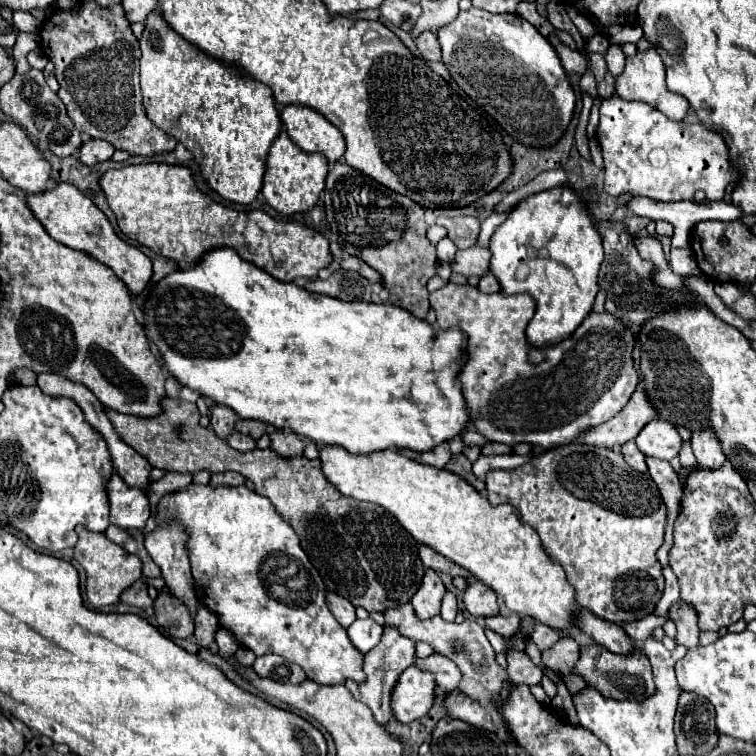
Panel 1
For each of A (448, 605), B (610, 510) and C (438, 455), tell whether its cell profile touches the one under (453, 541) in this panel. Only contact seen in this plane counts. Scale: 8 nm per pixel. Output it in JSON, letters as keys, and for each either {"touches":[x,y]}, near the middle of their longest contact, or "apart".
{"A":"apart","B":{"touches":[540,541]},"C":{"touches":[419,462]}}

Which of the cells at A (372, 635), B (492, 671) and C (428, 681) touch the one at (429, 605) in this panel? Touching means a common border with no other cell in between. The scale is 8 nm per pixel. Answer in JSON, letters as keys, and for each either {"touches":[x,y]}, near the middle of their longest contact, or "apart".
{"A":"apart","B":{"touches":[417,617]},"C":"apart"}

